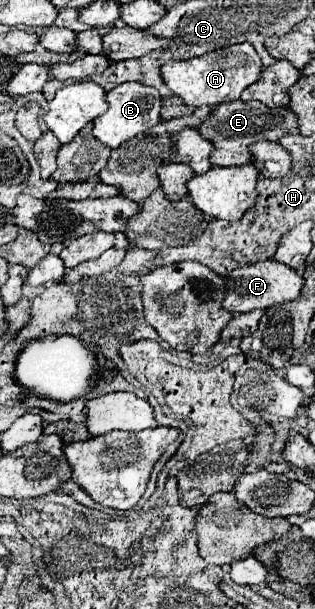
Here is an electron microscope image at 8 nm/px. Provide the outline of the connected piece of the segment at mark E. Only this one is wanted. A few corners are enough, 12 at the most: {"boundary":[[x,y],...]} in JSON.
{"boundary":[[217,104],[197,132],[213,166],[245,166],[249,146],[297,134],[289,108]]}

